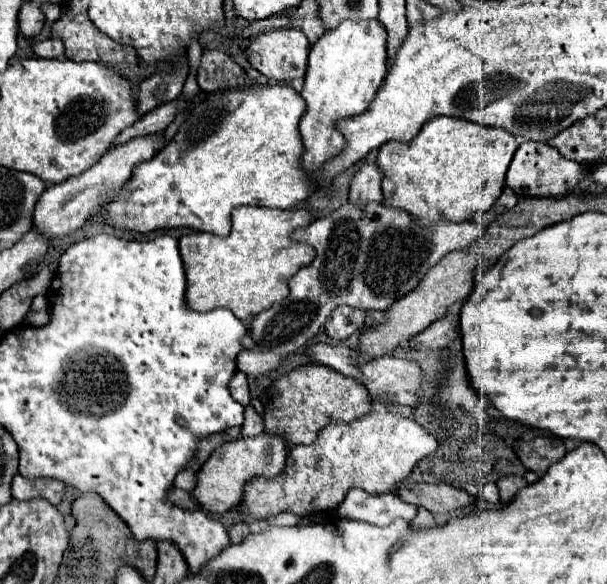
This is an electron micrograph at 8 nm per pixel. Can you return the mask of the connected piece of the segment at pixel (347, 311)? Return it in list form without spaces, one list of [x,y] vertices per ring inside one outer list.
[[[338,306],[330,320],[326,322],[326,332],[334,340],[346,340],[354,332],[358,332],[364,326],[364,312],[350,308],[350,306]]]

